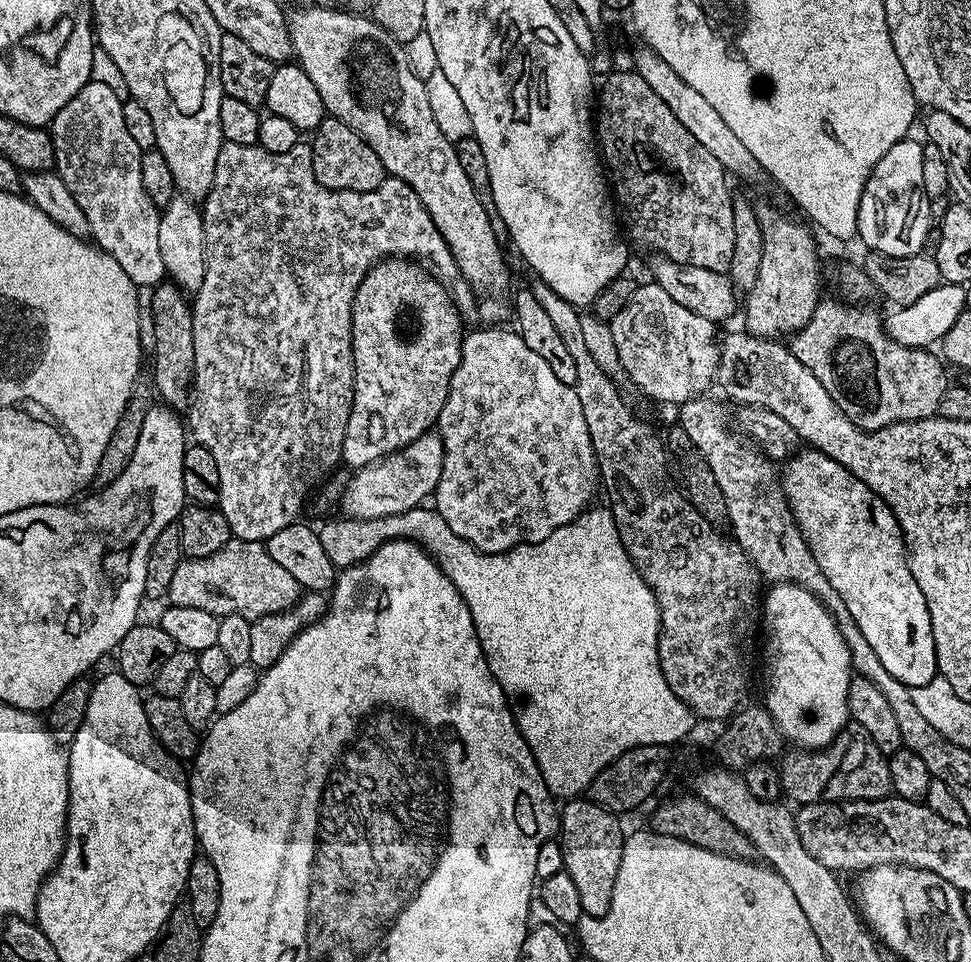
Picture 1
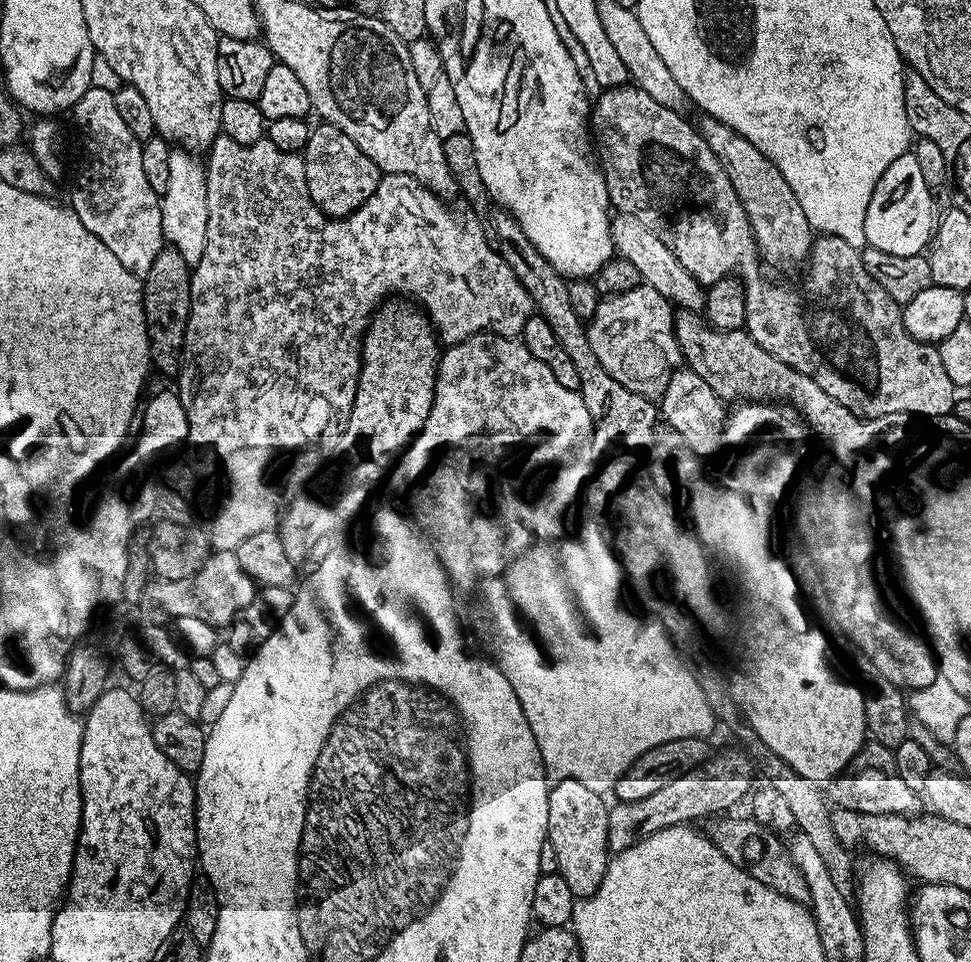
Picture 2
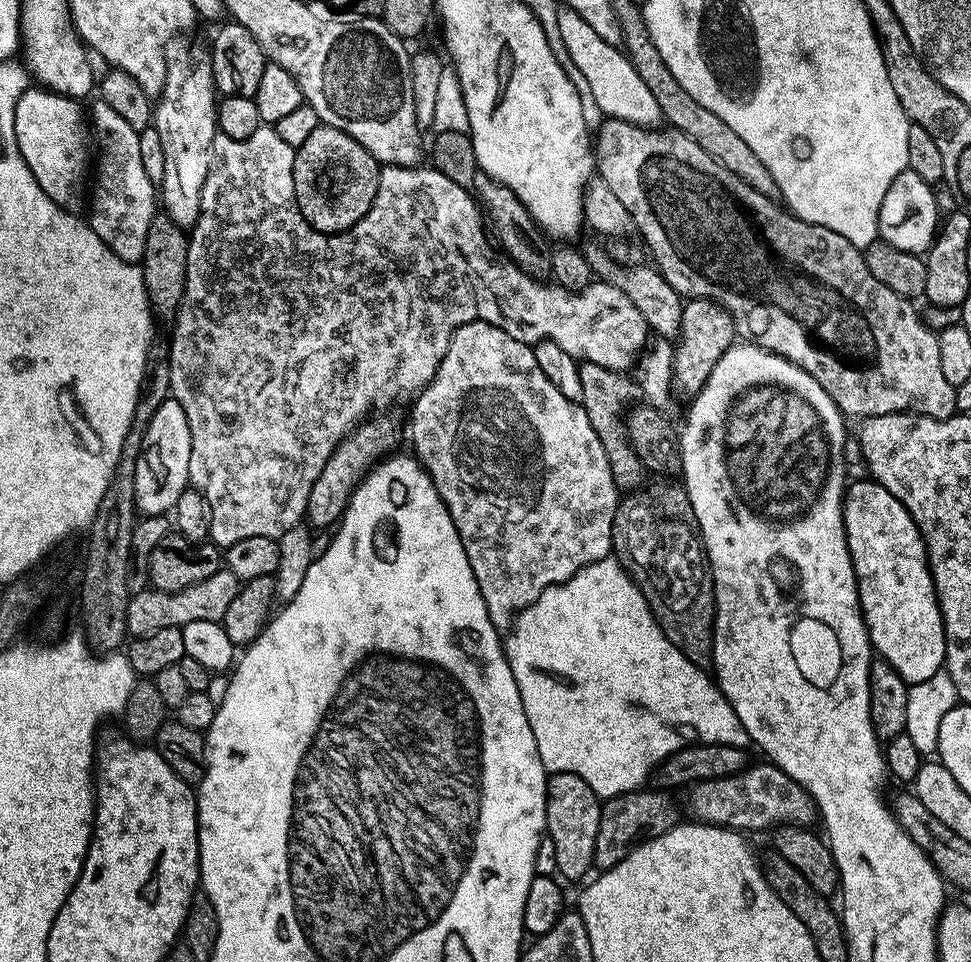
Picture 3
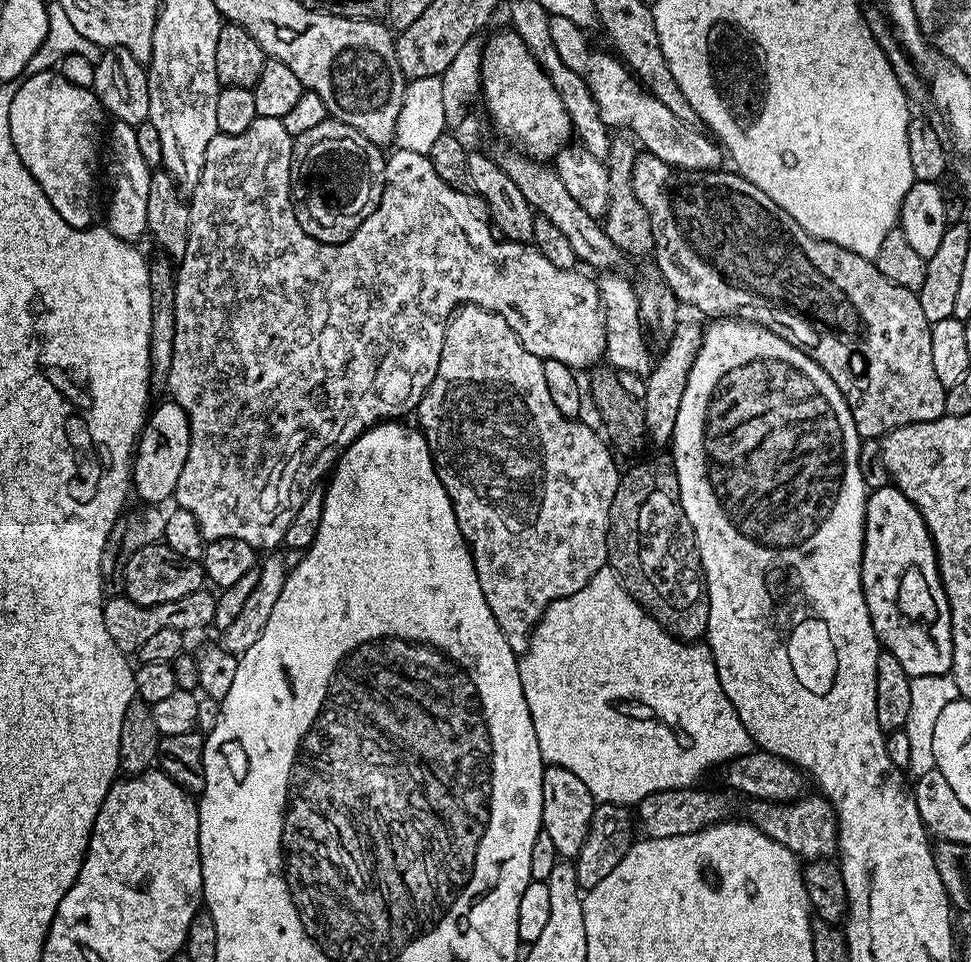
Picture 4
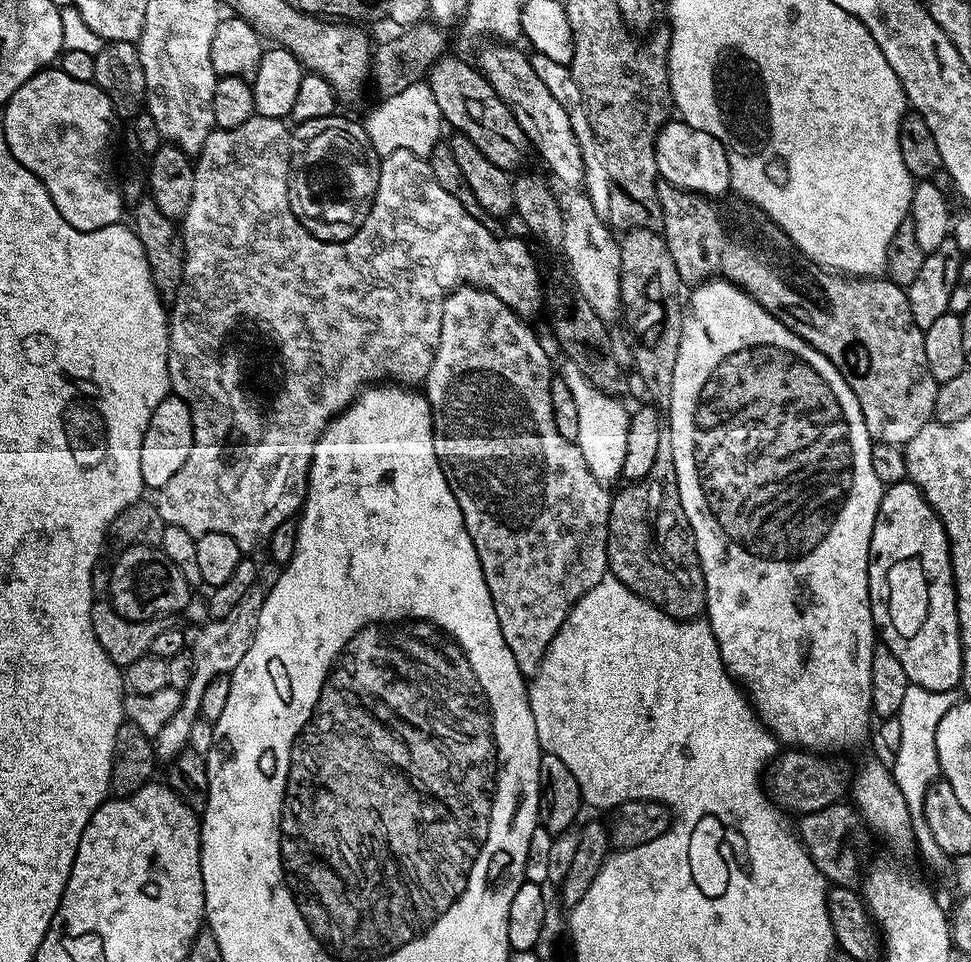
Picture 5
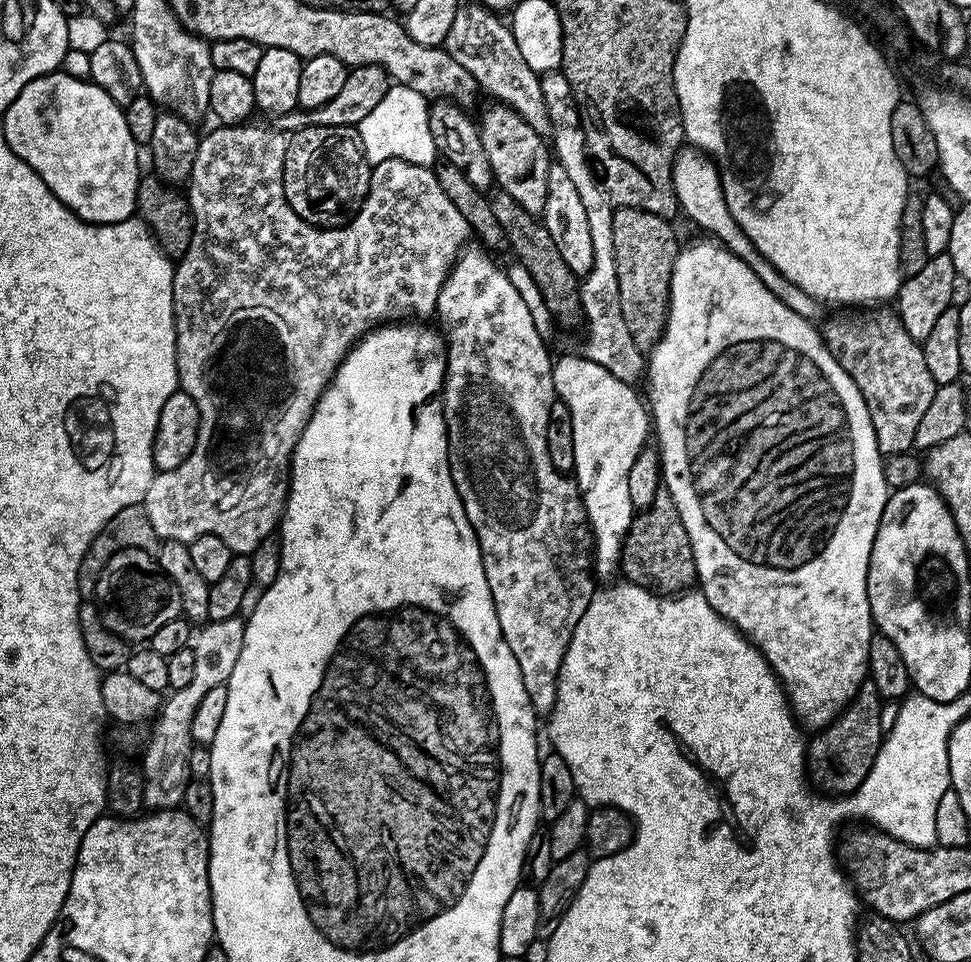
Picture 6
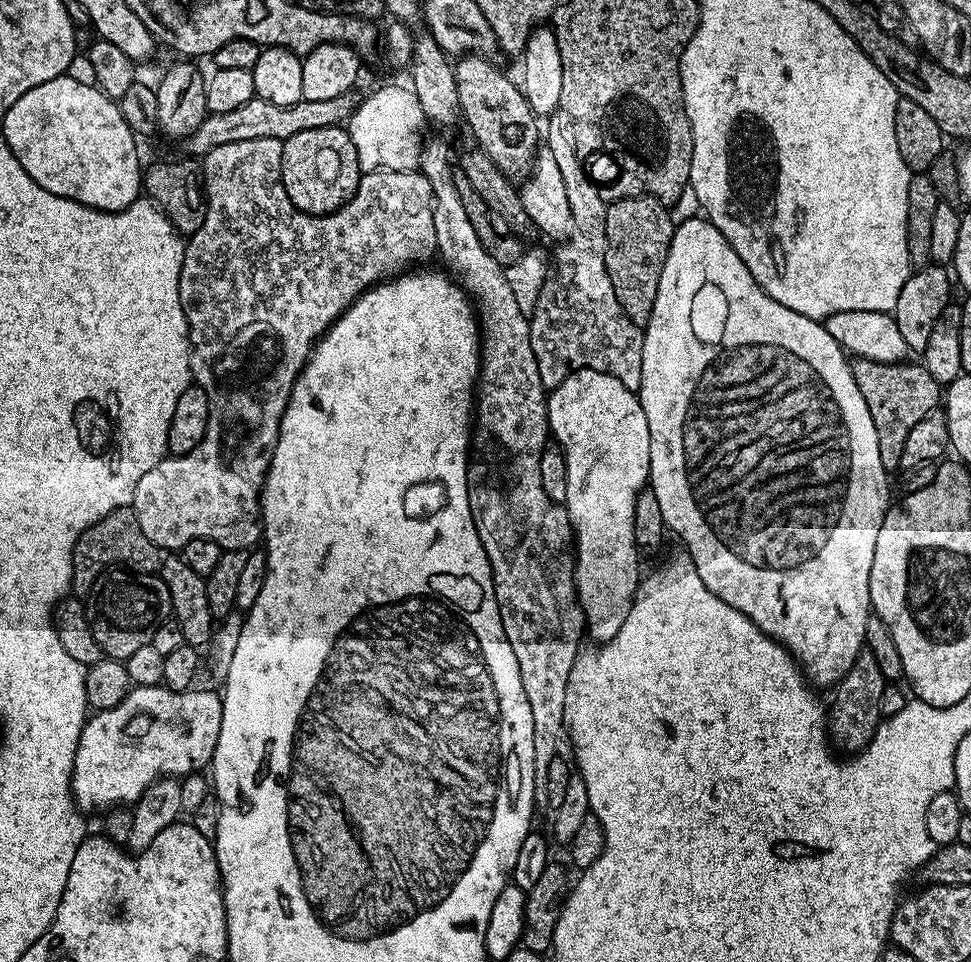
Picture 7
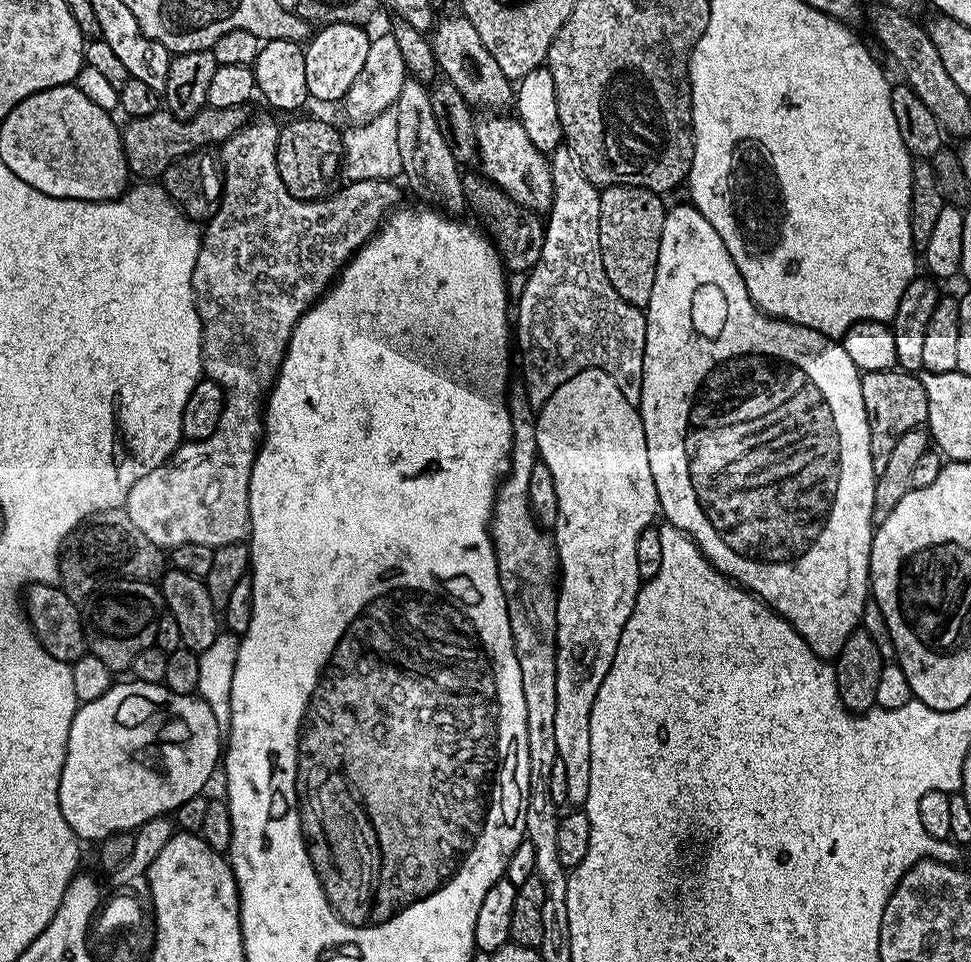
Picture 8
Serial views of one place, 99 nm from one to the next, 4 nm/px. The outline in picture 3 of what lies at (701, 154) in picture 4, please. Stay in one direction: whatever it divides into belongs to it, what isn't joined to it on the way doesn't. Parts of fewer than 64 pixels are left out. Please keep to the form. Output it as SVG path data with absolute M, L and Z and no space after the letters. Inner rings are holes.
M561 6L558 10L558 26L562 33L562 43L570 53L570 59L594 93L594 102L598 102L598 110L605 117L613 120L625 120L637 124L640 128L655 129L661 123L660 107L654 102L654 94L638 78L638 70L629 62L627 55L620 48L610 46L591 26L586 26L586 21L574 10Z

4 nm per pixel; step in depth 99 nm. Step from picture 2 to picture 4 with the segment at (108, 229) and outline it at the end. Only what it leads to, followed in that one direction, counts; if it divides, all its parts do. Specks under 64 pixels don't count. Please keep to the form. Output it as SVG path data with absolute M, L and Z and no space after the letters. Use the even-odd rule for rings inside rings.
M113 123L106 132L106 176L112 179L112 193L106 196L106 226L119 240L140 242L148 232L146 222L146 194L150 190L150 178L153 169L148 167L146 158L138 150L138 138L135 127L131 124Z

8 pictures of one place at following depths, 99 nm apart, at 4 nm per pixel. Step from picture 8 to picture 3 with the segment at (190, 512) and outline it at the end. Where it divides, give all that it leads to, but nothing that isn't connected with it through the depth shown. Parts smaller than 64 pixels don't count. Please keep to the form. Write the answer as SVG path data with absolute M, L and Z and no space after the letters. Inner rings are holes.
M261 126L254 130L254 134L250 134L250 138L241 140L217 131L212 140L206 182L202 186L200 213L188 238L186 290L170 328L170 396L178 402L178 406L182 406L190 426L188 479L191 487L204 496L210 506L210 540L221 549L227 550L234 542L242 542L242 538L279 538L286 530L297 527L308 511L310 486L314 486L318 474L322 474L322 466L326 466L336 445L373 411L372 407L380 410L383 404L392 404L396 399L404 400L407 396L412 398L422 391L434 378L450 346L450 338L463 324L481 320L498 326L498 330L506 330L510 338L529 346L535 346L539 340L553 340L577 362L587 361L615 372L628 370L632 359L634 364L638 353L649 343L650 329L646 318L638 306L634 306L634 302L630 302L630 298L618 290L618 286L593 282L587 284L581 292L567 292L555 282L530 277L521 268L517 268L515 262L494 247L482 219L482 209L473 193L458 186L458 182L450 182L450 178L446 178L446 174L437 168L381 167L378 194L368 213L353 228L329 234L314 230L298 210L294 190L295 157L296 149L278 138L275 127Z

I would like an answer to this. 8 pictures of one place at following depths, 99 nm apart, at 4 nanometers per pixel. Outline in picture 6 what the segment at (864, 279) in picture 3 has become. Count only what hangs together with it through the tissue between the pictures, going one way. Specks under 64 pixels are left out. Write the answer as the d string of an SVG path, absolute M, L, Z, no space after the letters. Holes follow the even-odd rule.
M880 306L865 312L868 313L861 320L856 316L848 316L845 320L830 321L822 328L822 335L828 352L836 359L838 366L842 366L846 374L850 374L854 386L858 386L870 410L870 422L874 426L878 450L881 457L887 458L894 454L913 451L914 434L918 434L918 422L922 422L922 417L926 415L926 410L930 407L930 398L934 398L938 386L934 378L930 378L923 343L906 334L906 326L902 326L895 311L891 307Z

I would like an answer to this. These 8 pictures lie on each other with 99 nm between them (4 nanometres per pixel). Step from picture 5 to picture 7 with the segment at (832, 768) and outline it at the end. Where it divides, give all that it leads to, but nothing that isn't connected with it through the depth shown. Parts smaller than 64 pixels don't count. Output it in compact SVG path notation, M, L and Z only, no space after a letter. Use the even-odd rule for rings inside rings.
M867 650L861 651L854 666L850 666L850 670L846 670L844 677L835 685L836 705L830 708L830 719L827 721L831 743L841 753L844 751L848 752L844 754L860 754L867 744L871 744L876 727L882 719L878 706L885 686L886 681L878 662L874 662Z

